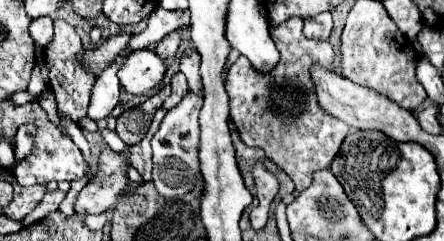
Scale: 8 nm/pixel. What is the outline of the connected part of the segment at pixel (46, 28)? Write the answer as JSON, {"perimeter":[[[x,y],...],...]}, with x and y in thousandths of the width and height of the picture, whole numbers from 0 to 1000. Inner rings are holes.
{"perimeter":[[[86,71],[68,95],[63,129],[68,129],[68,145],[86,195],[104,195],[104,178],[117,162],[117,79],[113,71]]]}

